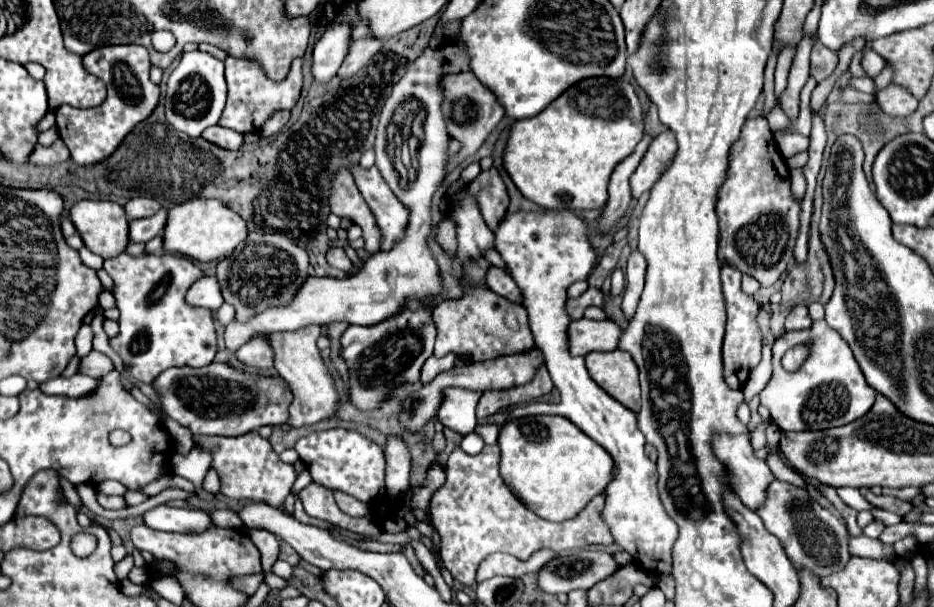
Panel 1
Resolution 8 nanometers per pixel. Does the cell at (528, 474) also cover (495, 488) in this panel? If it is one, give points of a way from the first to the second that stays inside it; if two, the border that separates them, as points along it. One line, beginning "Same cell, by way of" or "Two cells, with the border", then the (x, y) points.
Two cells, with the border (498, 444), (501, 450), (500, 474), (505, 483), (525, 504), (527, 509), (534, 511), (539, 517), (547, 521), (555, 522)

